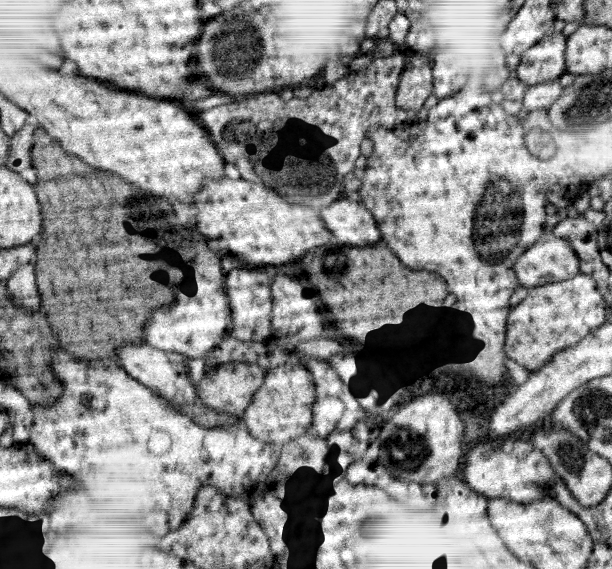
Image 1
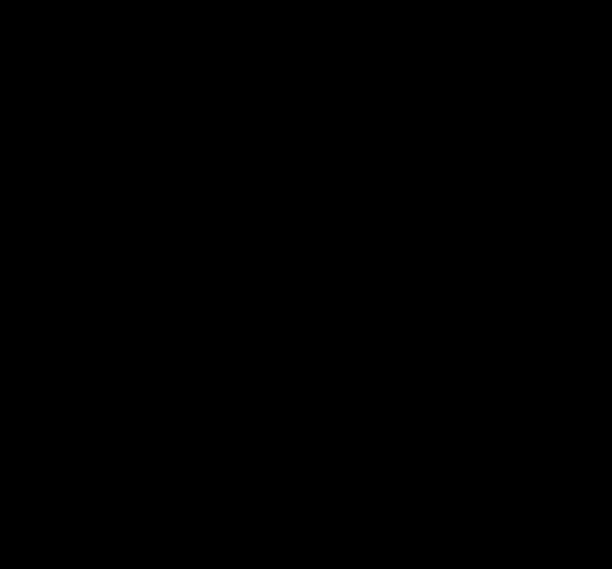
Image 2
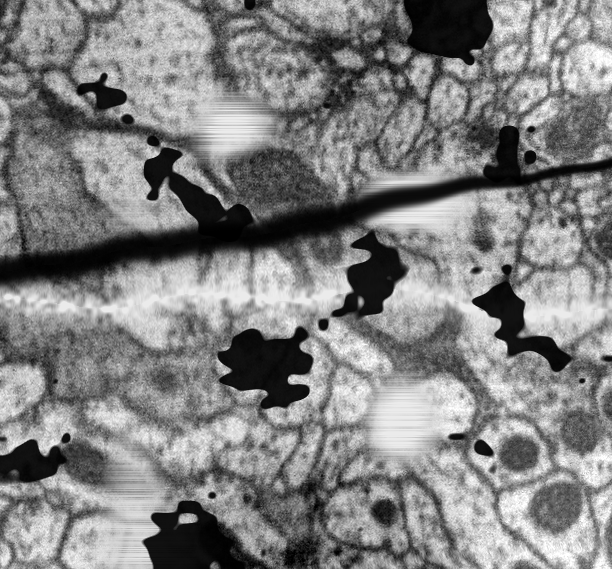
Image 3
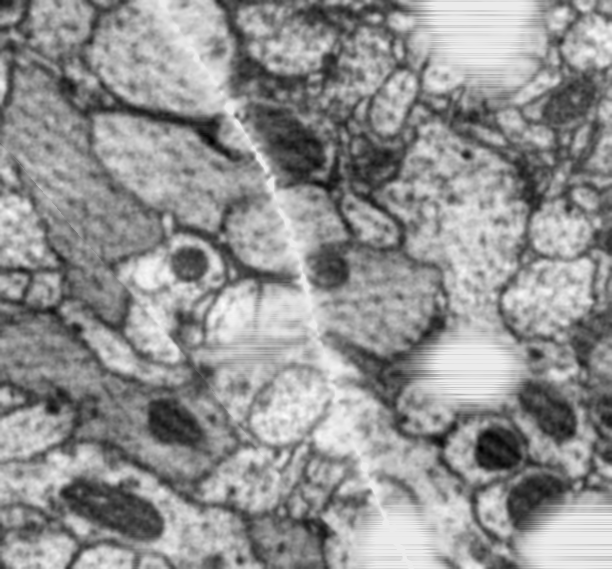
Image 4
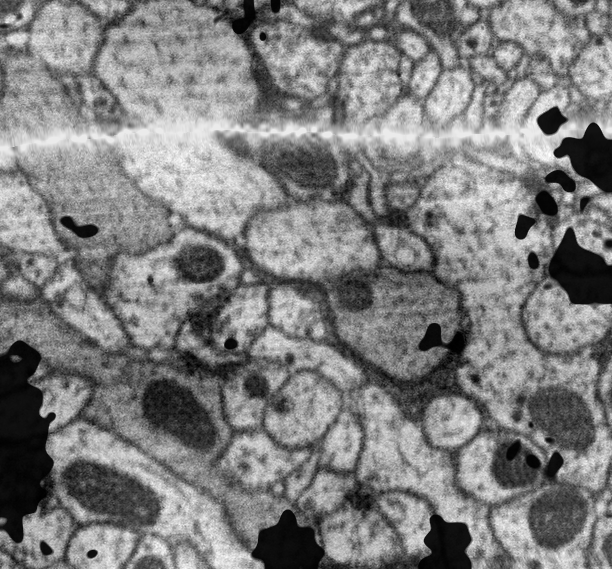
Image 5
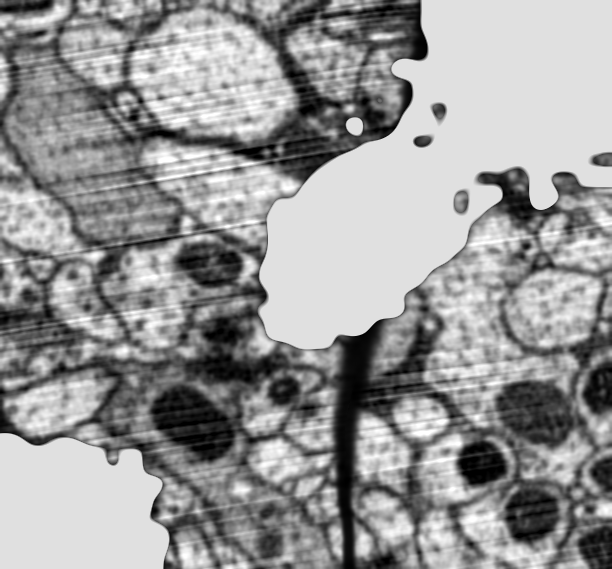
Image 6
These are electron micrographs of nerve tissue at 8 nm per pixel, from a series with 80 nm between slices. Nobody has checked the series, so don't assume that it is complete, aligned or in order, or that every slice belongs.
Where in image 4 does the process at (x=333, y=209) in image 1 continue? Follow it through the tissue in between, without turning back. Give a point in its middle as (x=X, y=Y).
(x=371, y=226)

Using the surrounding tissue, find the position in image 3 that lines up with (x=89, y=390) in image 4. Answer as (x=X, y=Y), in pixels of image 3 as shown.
(x=84, y=339)

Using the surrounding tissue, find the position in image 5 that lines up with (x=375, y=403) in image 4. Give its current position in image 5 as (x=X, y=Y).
(x=395, y=419)

